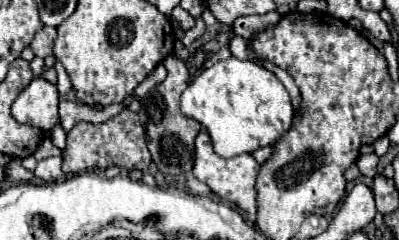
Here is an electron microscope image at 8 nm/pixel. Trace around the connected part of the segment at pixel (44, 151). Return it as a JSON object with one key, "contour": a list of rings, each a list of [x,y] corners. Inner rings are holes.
{"contour":[[[44,139],[44,141],[40,143],[40,147],[38,147],[38,151],[34,153],[34,157],[36,157],[38,161],[40,161],[40,159],[46,159],[46,157],[52,157],[52,155],[62,155],[62,149],[54,147],[50,139]]]}

